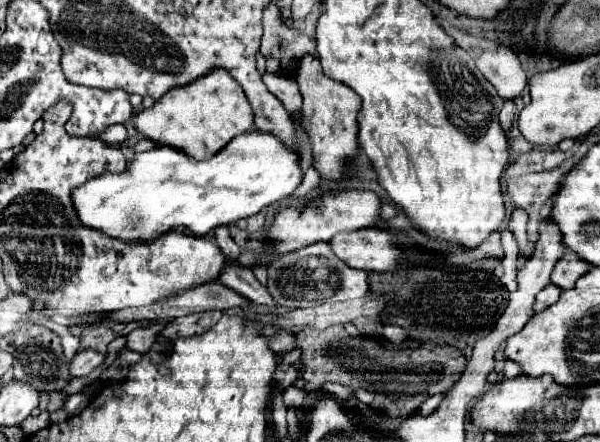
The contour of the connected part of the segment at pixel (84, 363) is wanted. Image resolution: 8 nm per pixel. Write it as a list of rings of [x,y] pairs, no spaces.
[[[84,349],[84,351],[80,351],[80,353],[74,355],[72,365],[70,365],[70,371],[72,371],[74,377],[82,377],[82,375],[92,373],[104,361],[106,361],[106,355],[94,351],[94,349]]]

